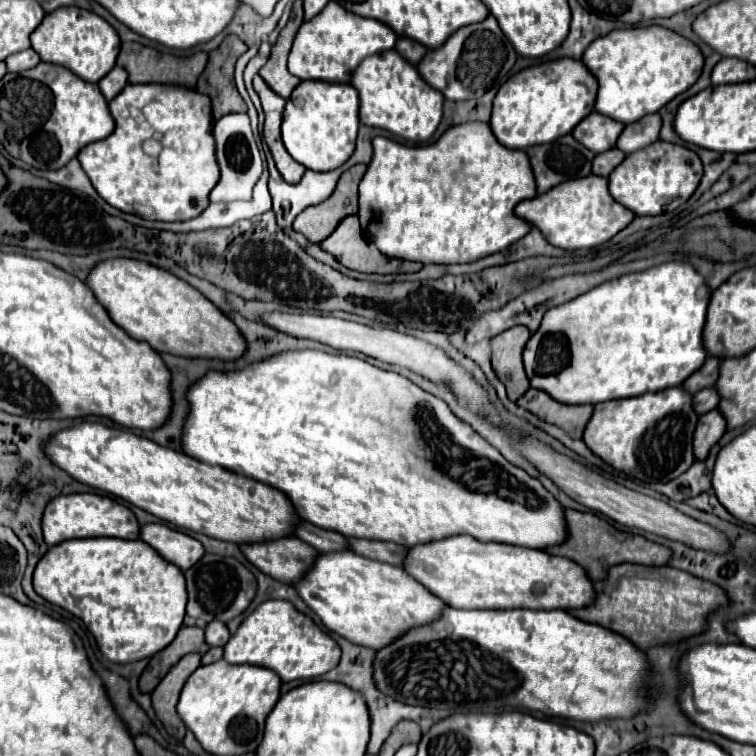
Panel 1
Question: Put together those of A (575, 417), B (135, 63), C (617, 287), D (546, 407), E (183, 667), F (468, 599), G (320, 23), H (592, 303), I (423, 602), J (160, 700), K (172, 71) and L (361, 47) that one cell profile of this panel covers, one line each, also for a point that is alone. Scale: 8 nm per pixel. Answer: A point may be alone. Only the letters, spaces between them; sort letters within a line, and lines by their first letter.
A D
B K
C H
E J
F
G L
I

